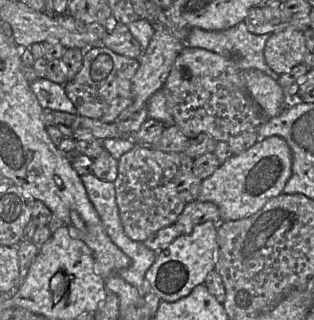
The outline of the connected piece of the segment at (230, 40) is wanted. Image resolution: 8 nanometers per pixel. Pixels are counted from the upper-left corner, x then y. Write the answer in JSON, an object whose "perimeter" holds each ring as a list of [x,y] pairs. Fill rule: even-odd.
{"perimeter":[[[244,22],[220,31],[195,27],[189,32],[187,47],[216,53],[232,61],[238,70],[258,69],[278,82],[280,75],[269,68],[264,57],[264,48],[269,36],[249,32]]]}

